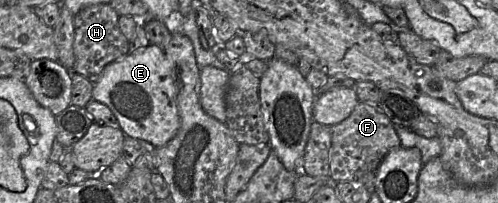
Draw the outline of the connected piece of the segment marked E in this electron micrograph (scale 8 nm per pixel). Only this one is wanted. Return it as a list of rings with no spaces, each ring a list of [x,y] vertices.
[[[152,43],[107,65],[94,83],[92,97],[109,107],[118,120],[119,128],[126,136],[145,140],[156,148],[166,145],[180,128],[172,66],[164,51]]]

